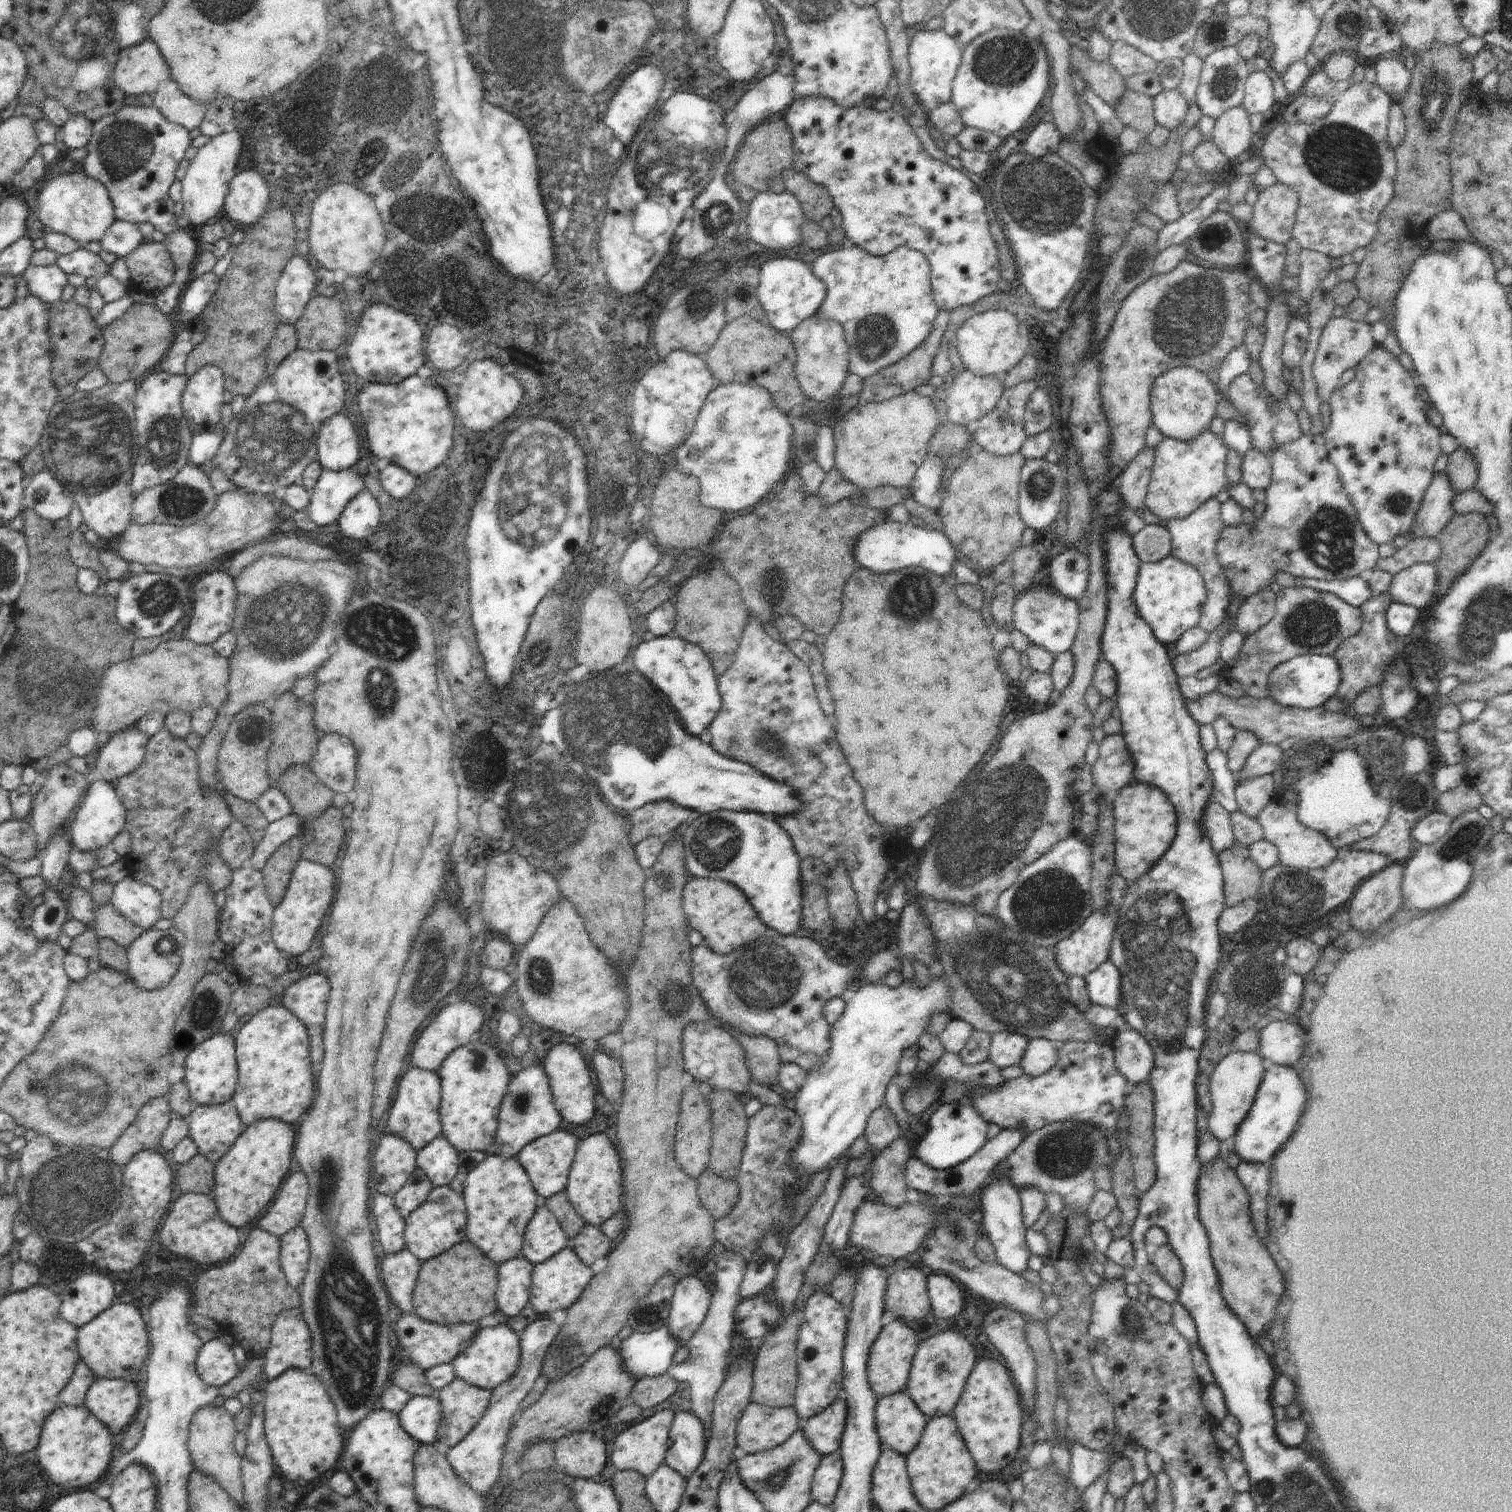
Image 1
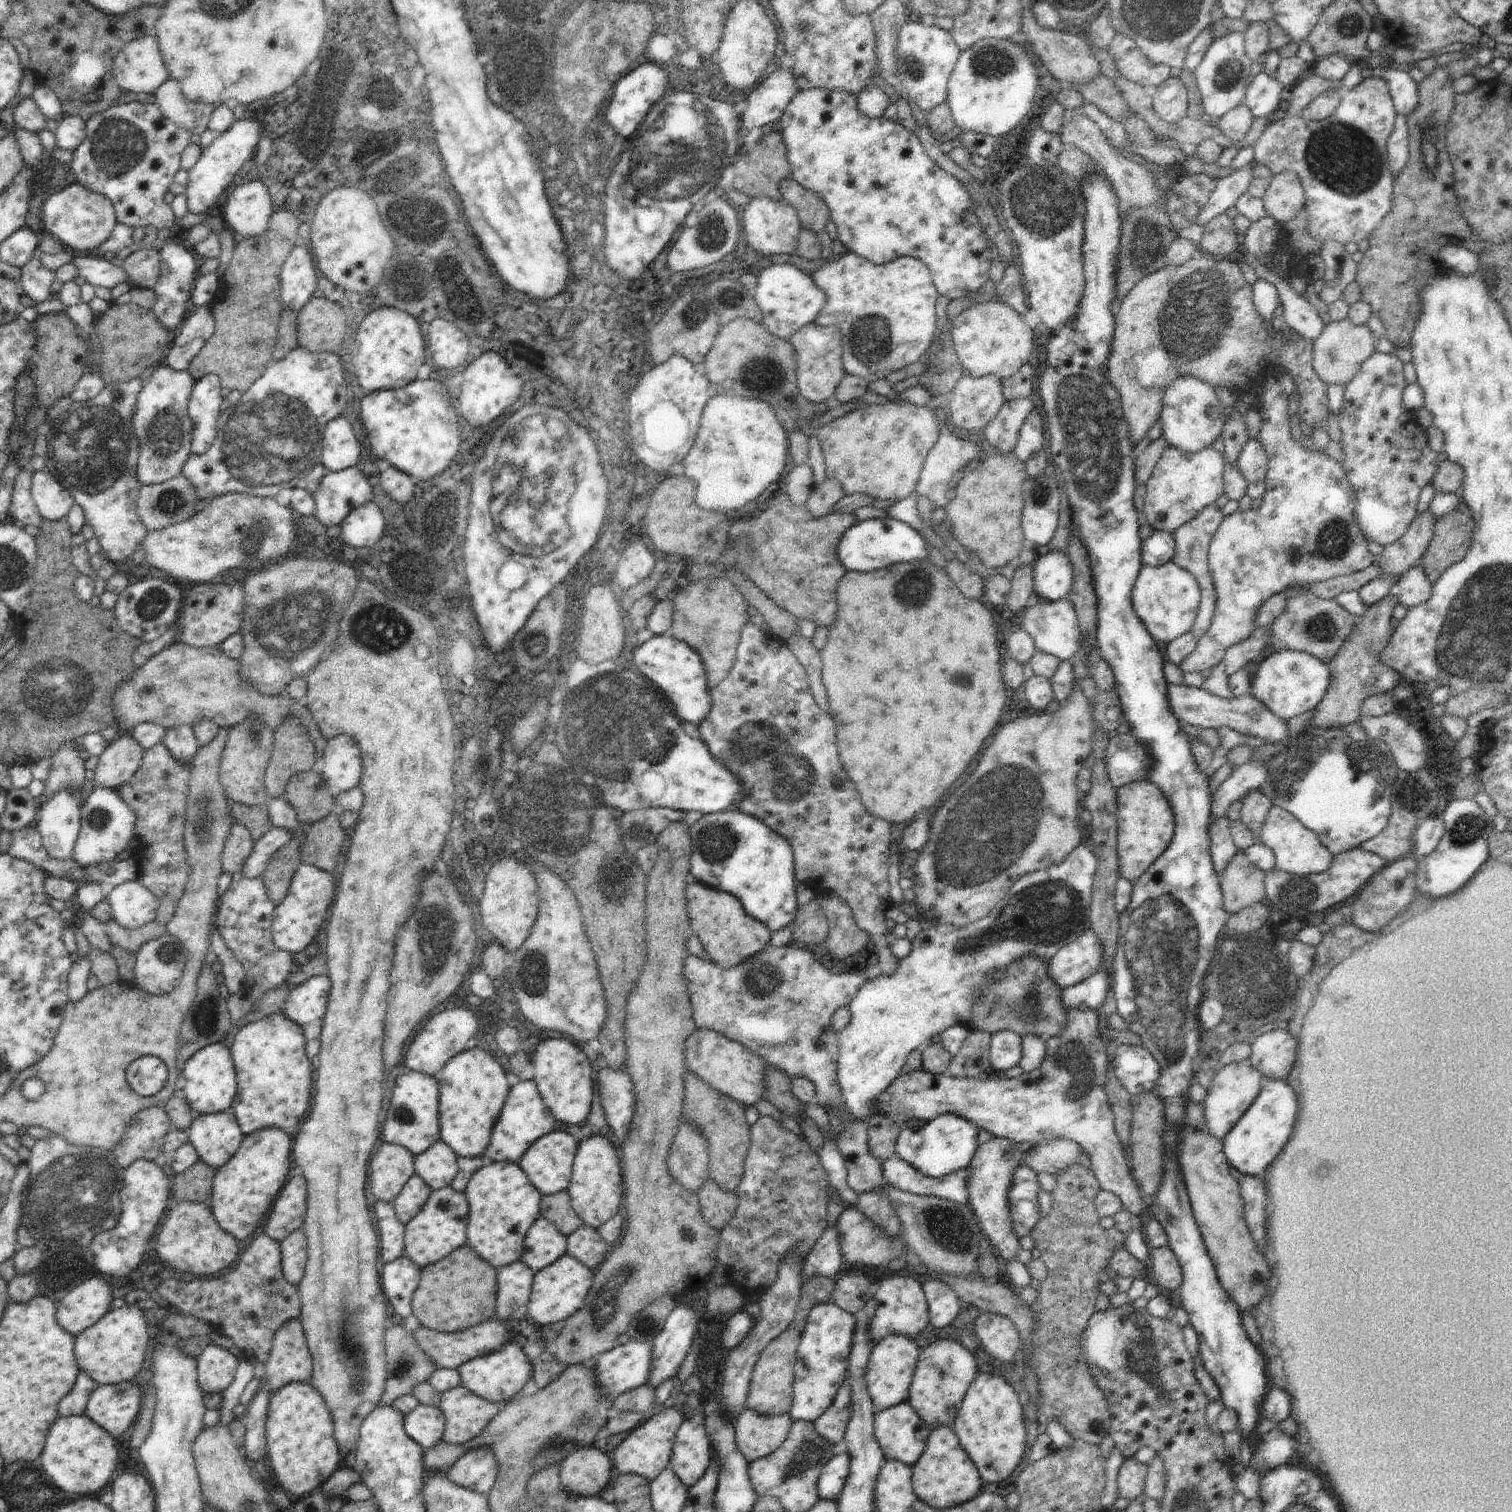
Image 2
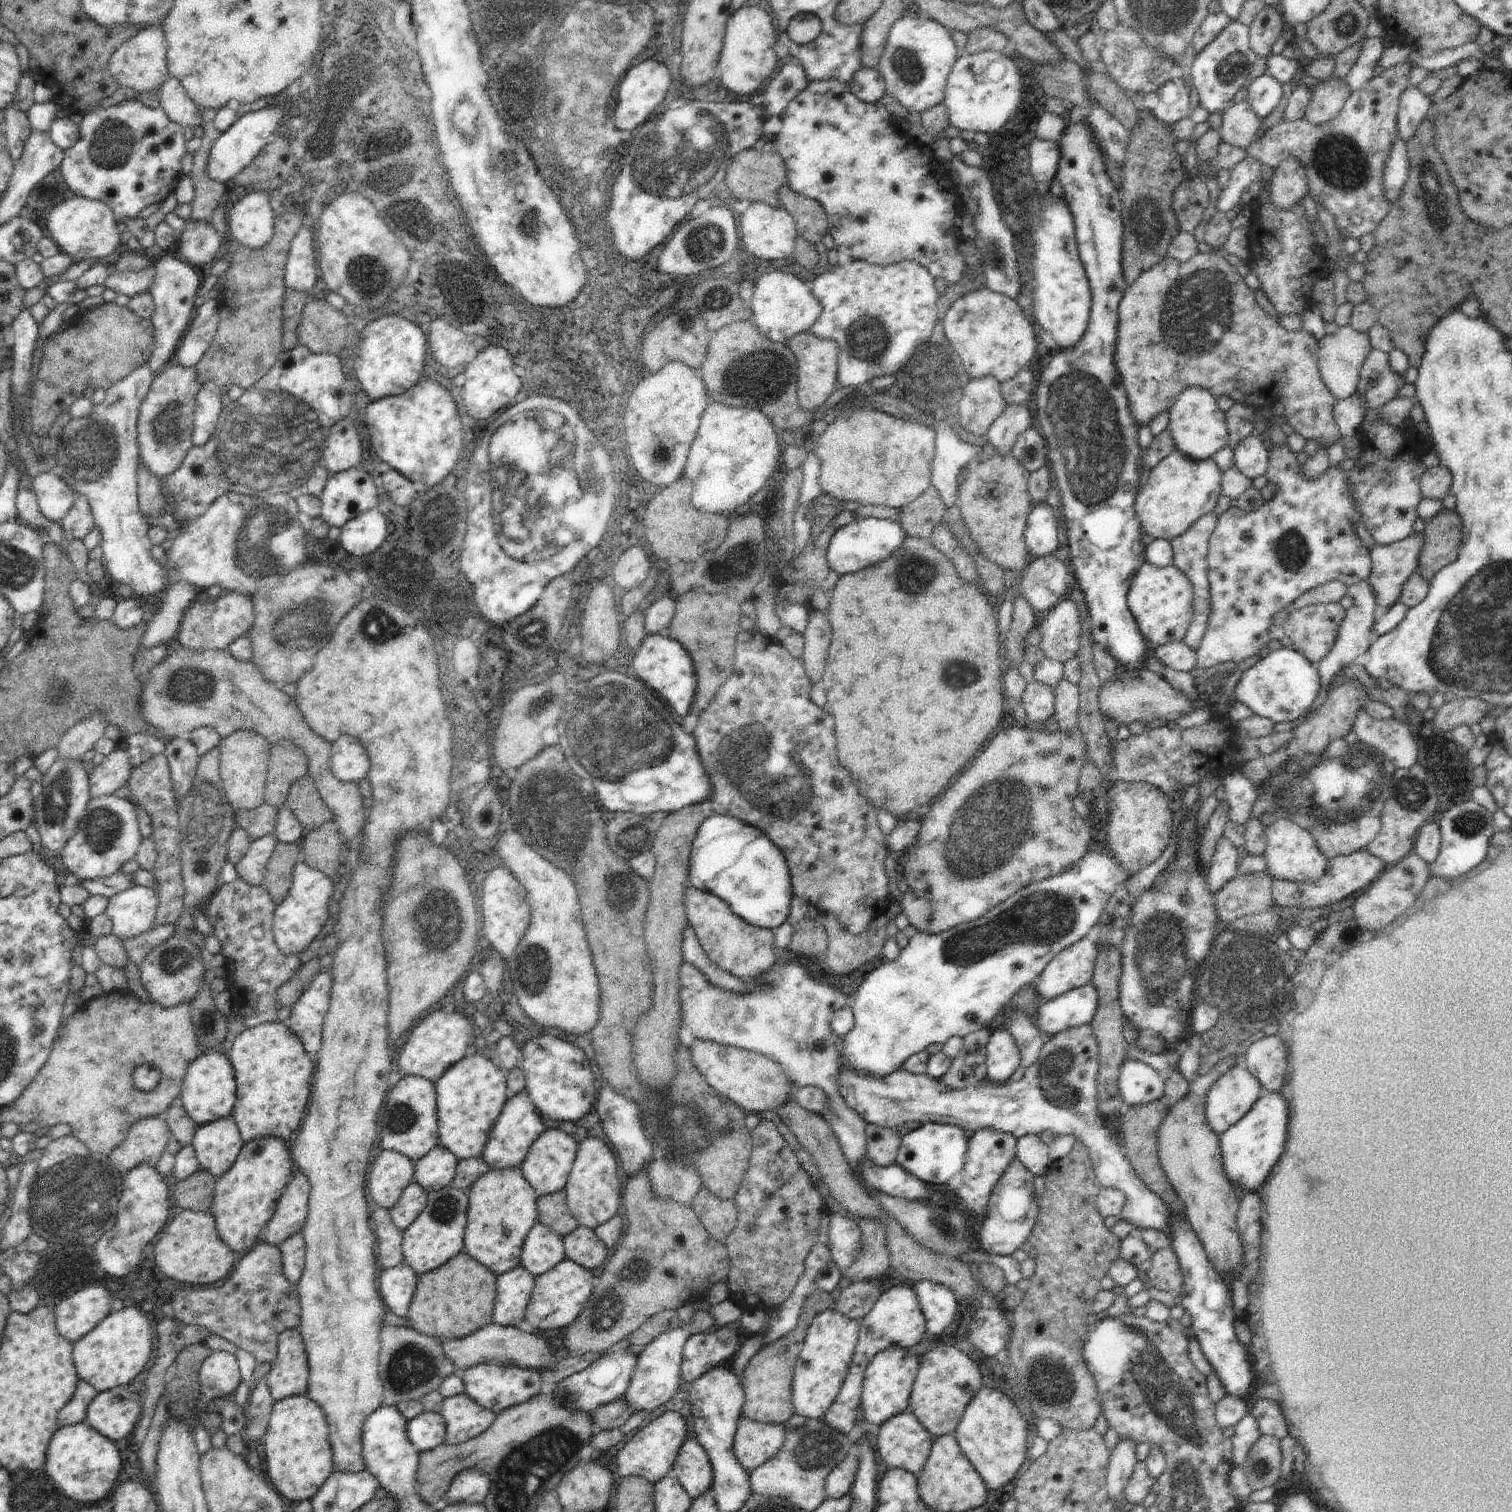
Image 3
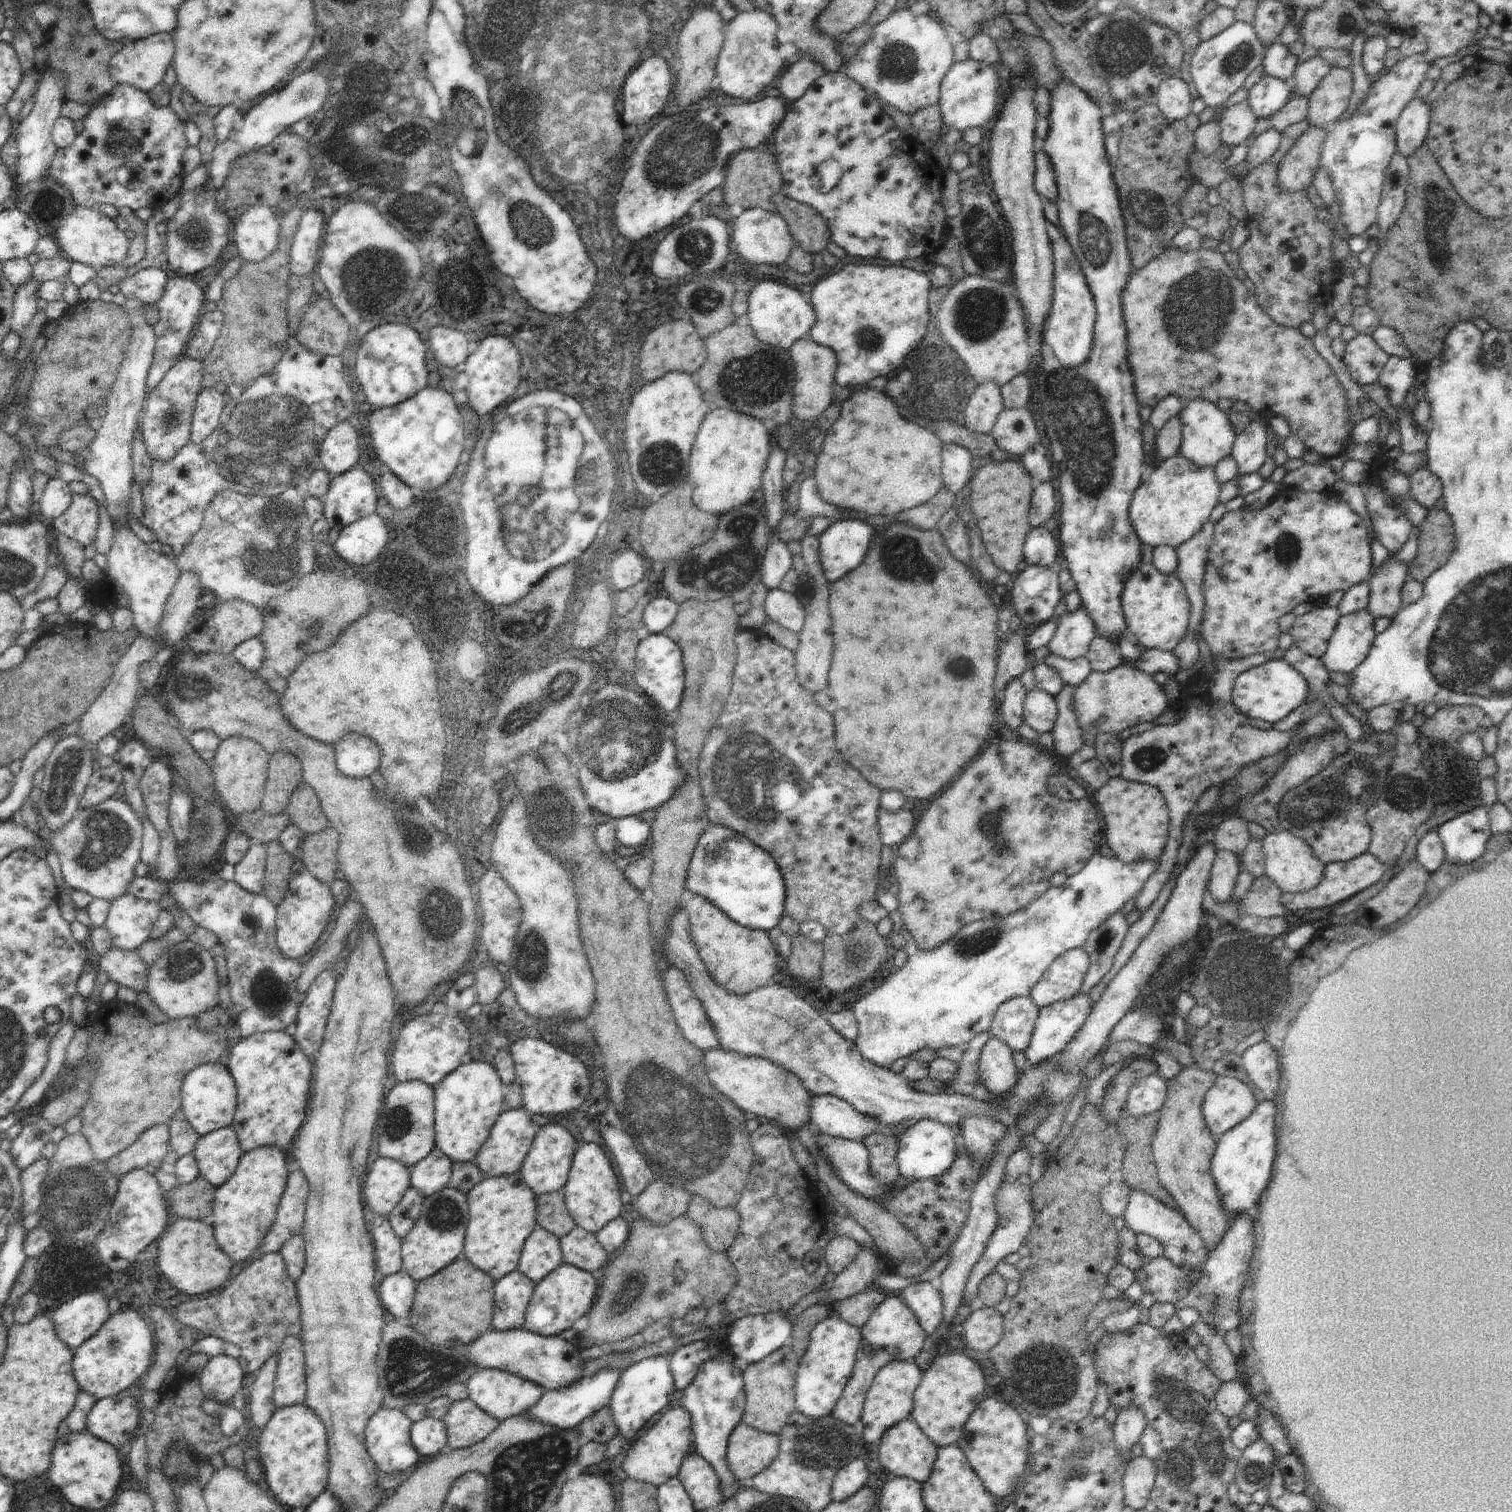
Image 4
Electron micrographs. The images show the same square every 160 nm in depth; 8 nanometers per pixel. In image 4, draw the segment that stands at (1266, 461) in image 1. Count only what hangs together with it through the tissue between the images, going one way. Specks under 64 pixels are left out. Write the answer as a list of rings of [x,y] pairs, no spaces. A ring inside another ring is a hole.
[[[1258,416],[1242,432],[1235,435],[1230,455],[1238,463],[1239,475],[1257,472],[1268,458],[1268,428],[1269,420]]]

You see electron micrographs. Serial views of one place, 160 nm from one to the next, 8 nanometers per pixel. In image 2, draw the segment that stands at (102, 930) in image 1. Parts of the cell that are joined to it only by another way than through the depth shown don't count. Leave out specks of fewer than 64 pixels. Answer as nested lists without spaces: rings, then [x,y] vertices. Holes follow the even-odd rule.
[[[113,918],[105,927],[114,946],[134,954],[141,946],[167,932],[167,925],[160,924],[156,919],[140,928],[129,929],[120,926]]]

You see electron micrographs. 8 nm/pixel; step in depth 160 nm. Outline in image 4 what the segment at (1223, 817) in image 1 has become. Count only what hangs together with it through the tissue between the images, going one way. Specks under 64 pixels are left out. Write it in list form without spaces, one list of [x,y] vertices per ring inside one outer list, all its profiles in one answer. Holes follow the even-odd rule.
[[[1217,850],[1208,883],[1208,900],[1224,904],[1231,900],[1238,875],[1242,870],[1240,857],[1227,850]]]

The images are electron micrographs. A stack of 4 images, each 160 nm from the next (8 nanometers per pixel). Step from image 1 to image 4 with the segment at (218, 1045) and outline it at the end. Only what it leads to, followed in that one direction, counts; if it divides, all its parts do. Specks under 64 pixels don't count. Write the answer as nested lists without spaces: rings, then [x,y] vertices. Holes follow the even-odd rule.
[[[206,1063],[193,1068],[184,1077],[181,1086],[181,1107],[186,1120],[200,1137],[230,1126],[237,1107],[237,1086],[227,1067],[219,1063]]]

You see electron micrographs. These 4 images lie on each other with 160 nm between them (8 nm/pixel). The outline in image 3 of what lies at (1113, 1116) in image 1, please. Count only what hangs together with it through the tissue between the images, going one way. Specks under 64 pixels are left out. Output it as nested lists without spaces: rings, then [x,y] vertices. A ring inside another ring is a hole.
[[[1091,1025],[1074,1027],[1044,1042],[1038,1058],[1026,1069],[1018,1082],[1001,1085],[982,1084],[962,1090],[951,1089],[928,1075],[915,1075],[900,1068],[887,1077],[859,1073],[840,1060],[839,1093],[846,1104],[872,1125],[896,1129],[904,1122],[942,1123],[961,1129],[994,1129],[1014,1135],[1017,1139],[1028,1133],[1038,1135],[1045,1130],[1055,1135],[1070,1133],[1091,1152],[1097,1181],[1104,1187],[1120,1189],[1125,1194],[1121,1216],[1134,1228],[1156,1229],[1170,1236],[1169,1221],[1173,1206],[1152,1192],[1135,1173],[1118,1142],[1116,1132],[1105,1126],[1099,1112],[1097,1078],[1099,1075],[1099,1044]]]

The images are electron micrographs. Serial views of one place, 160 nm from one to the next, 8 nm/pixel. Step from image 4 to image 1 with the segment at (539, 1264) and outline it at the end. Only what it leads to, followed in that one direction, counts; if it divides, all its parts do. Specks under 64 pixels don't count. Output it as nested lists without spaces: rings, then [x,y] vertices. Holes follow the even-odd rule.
[[[545,1206],[538,1207],[532,1220],[529,1220],[523,1247],[518,1256],[537,1265],[550,1260],[555,1254],[566,1248],[568,1241],[566,1233],[554,1214]]]

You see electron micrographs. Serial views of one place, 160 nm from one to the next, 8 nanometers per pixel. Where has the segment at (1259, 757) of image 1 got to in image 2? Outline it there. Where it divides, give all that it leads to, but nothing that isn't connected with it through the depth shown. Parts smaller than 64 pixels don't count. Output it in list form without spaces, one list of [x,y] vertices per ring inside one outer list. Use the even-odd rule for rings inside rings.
[[[1251,760],[1240,767],[1220,785],[1211,801],[1210,826],[1218,819],[1227,816],[1229,806],[1238,799],[1243,799],[1250,792],[1258,790],[1267,777],[1267,765],[1253,763]]]

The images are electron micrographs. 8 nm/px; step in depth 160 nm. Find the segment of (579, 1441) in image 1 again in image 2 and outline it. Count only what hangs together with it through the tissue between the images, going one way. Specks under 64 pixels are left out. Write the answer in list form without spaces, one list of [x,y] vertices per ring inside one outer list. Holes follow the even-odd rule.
[[[592,1445],[572,1451],[559,1468],[561,1490],[577,1497],[598,1497],[612,1482],[610,1459]]]

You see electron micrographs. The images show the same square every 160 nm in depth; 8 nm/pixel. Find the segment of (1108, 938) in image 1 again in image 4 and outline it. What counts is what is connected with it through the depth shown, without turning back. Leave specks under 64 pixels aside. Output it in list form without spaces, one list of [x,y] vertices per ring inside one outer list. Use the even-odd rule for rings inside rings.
[[[1083,946],[1055,958],[1030,992],[1034,1004],[1041,1009],[1074,998],[1079,994],[1089,966],[1089,954]]]

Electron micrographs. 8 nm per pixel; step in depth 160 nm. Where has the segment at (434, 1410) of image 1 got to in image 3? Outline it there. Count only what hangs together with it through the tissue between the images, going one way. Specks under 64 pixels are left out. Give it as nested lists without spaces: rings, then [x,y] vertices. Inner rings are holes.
[[[423,1411],[408,1421],[407,1433],[410,1442],[421,1453],[445,1442],[445,1428],[445,1420],[441,1413]]]

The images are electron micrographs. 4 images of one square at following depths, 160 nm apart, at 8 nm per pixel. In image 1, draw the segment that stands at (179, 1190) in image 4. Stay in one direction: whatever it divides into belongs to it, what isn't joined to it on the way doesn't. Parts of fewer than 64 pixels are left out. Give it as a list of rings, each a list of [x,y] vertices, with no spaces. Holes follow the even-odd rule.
[[[198,1153],[176,1172],[176,1186],[181,1194],[209,1195],[215,1183],[215,1166],[208,1157]]]

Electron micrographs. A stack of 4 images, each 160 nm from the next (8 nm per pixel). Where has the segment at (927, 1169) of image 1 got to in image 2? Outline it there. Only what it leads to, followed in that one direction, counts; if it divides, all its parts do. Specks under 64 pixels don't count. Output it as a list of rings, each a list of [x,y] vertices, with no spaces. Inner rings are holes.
[[[897,1156],[886,1159],[881,1167],[884,1180],[890,1189],[896,1188],[920,1196],[938,1197],[962,1204],[968,1203],[968,1168],[947,1174],[944,1178],[927,1177],[909,1162]]]

